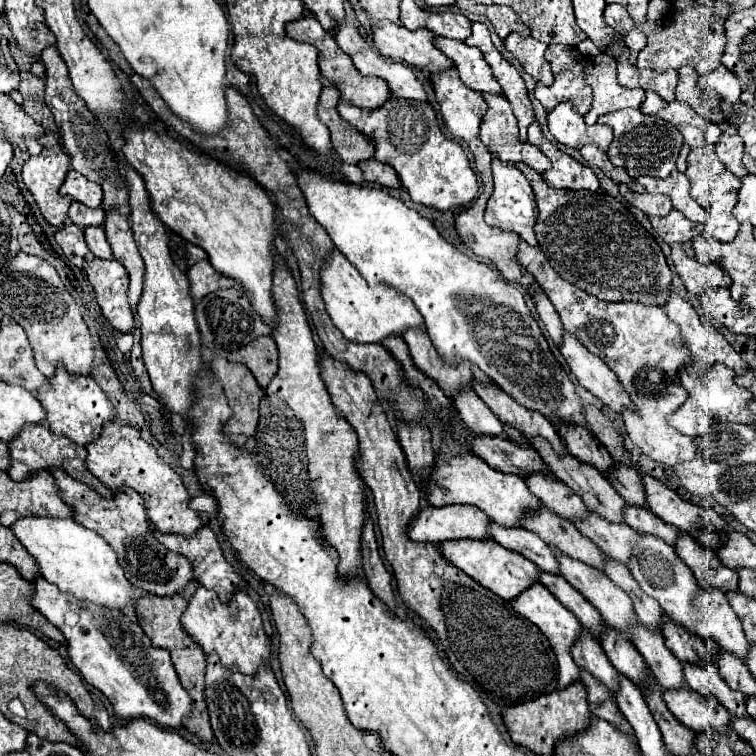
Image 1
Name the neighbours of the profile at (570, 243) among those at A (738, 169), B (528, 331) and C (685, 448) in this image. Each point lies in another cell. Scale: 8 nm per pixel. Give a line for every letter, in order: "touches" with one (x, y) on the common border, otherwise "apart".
A: apart
B: apart
C: touches (587, 291)

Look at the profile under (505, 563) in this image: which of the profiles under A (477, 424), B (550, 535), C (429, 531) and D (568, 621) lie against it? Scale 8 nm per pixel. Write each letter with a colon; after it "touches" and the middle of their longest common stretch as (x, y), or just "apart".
A: apart
B: apart
C: touches (465, 539)
D: touches (524, 591)

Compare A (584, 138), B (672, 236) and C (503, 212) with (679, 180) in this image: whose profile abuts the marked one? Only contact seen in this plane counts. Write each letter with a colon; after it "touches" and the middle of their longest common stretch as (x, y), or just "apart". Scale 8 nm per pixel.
A: apart
B: touches (684, 215)
C: apart

